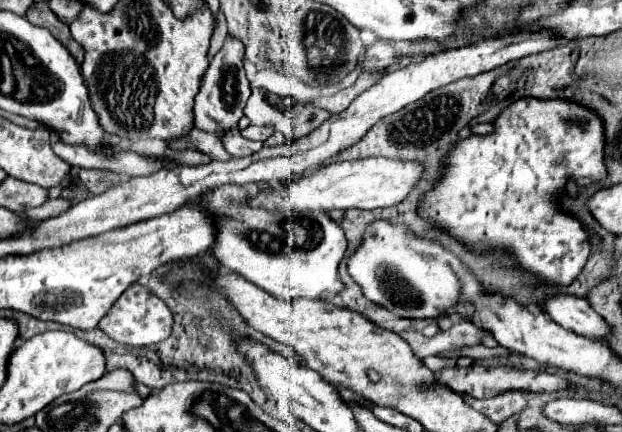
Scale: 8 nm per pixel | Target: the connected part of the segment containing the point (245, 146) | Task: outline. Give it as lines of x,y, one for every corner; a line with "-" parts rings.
234,127
234,131
228,131
228,135
218,135
218,139
222,141
222,145
226,147
226,151
232,157
250,157
254,155
258,149
262,149
260,141
250,141
244,139
238,131
238,127

